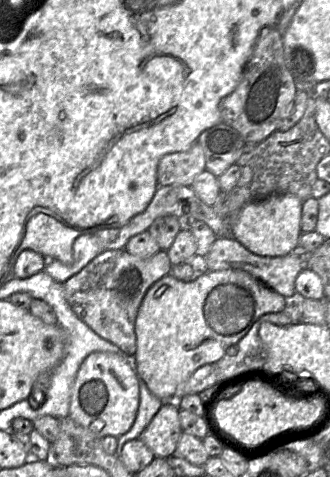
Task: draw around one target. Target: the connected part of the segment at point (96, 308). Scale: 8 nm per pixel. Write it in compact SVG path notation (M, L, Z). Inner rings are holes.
M125 249L105 250L63 283L65 298L79 319L132 358L137 350L135 323L143 298L153 284L170 274L171 269L166 250L148 259L133 256Z

